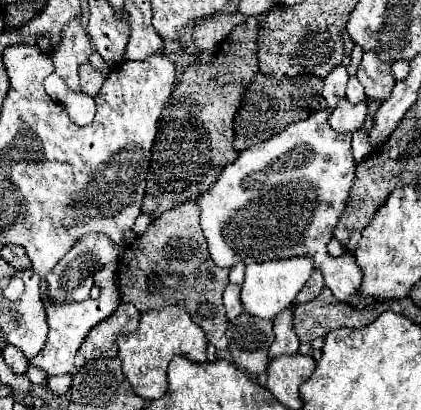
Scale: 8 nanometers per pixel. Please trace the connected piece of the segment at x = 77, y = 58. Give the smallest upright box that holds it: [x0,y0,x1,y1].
[51,18,92,92]

